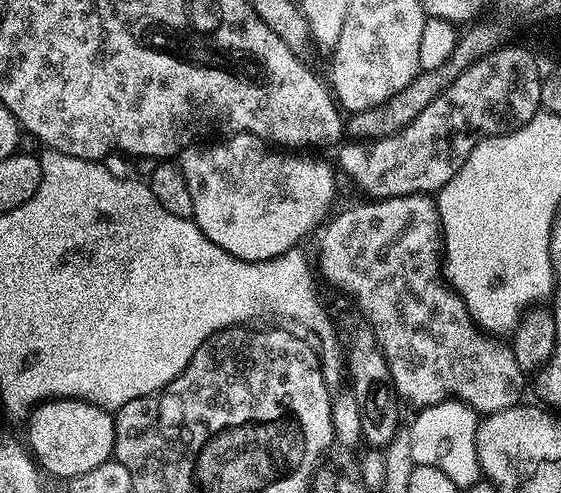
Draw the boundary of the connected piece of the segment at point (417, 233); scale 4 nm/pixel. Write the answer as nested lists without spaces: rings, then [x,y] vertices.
[[[415,195],[413,197],[370,199],[367,202],[367,205],[354,205],[351,209],[344,210],[343,213],[335,212],[329,218],[328,224],[321,230],[321,233],[323,233],[322,242],[318,245],[318,257],[322,263],[323,275],[334,284],[343,285],[354,296],[355,301],[362,308],[364,313],[362,315],[373,326],[374,334],[378,336],[378,346],[382,348],[382,353],[386,357],[386,365],[390,368],[390,374],[394,380],[394,389],[399,398],[403,402],[411,401],[414,407],[425,407],[427,405],[435,405],[441,401],[449,401],[455,397],[465,401],[479,415],[489,415],[496,411],[504,411],[508,407],[519,404],[523,400],[522,392],[526,389],[528,377],[516,363],[513,348],[510,348],[507,344],[506,346],[493,345],[492,342],[488,341],[490,339],[479,332],[474,321],[471,320],[470,313],[467,312],[466,304],[462,301],[462,298],[444,282],[444,277],[440,270],[442,225],[438,220],[438,207],[435,198],[430,195]]]

